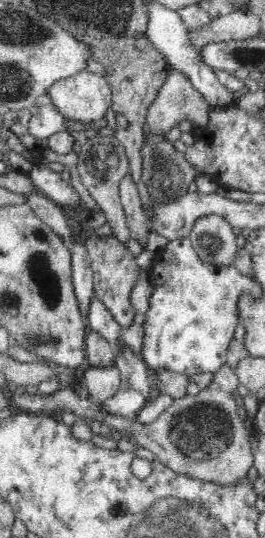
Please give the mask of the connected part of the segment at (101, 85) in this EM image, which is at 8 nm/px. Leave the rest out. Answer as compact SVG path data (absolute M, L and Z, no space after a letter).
M88 70L58 79L47 95L67 119L92 124L105 118L112 104L112 91L106 78Z

